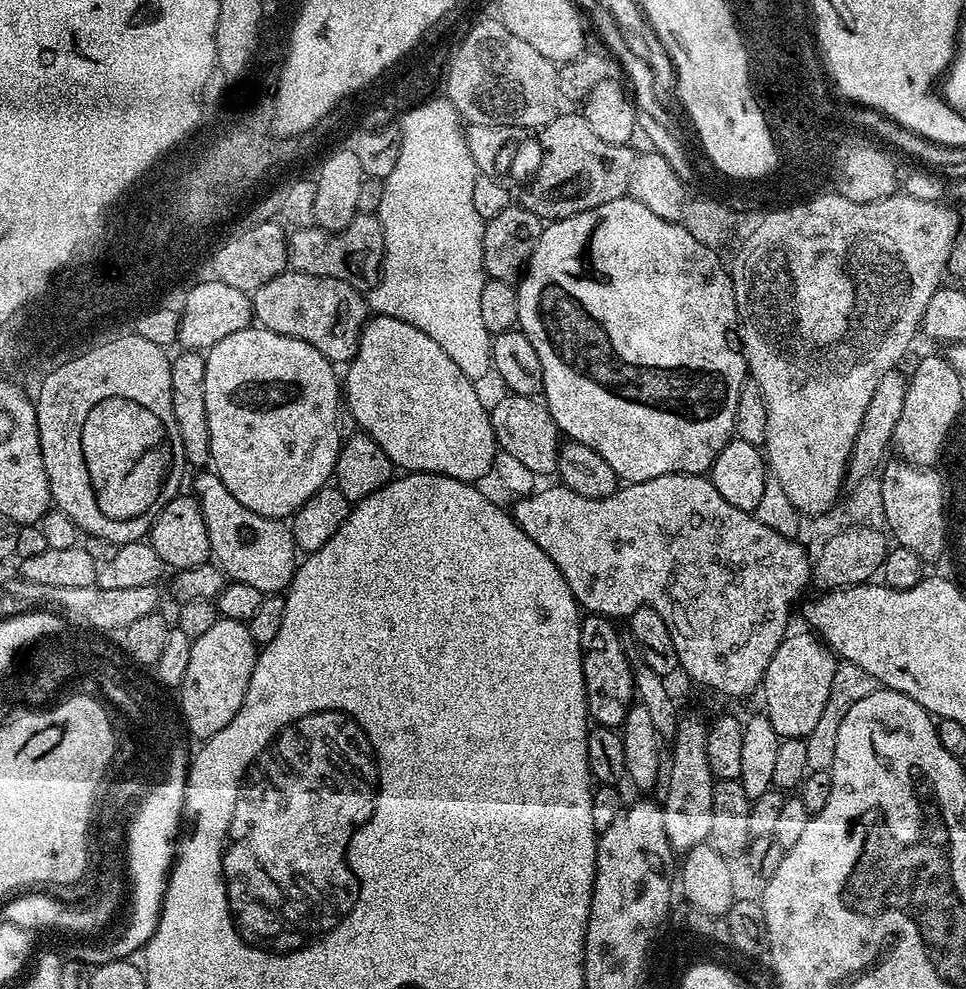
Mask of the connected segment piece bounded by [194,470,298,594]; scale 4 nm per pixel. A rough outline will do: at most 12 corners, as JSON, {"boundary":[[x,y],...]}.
{"boundary":[[204,470],[194,495],[229,581],[280,594],[298,567],[292,529],[242,506]]}

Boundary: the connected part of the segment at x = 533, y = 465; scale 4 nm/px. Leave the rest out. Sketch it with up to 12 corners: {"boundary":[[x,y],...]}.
{"boundary":[[504,394],[499,451],[537,478],[556,472],[562,433],[547,404]]}

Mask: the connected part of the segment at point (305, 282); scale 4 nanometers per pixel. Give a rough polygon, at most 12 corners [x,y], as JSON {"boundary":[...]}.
{"boundary":[[295,270],[251,297],[259,327],[354,359],[361,289]]}

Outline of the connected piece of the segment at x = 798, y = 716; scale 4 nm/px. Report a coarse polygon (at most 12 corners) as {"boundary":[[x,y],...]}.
{"boundary":[[785,636],[762,685],[770,726],[814,730],[836,653],[819,636]]}

